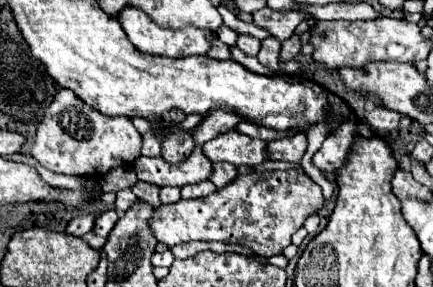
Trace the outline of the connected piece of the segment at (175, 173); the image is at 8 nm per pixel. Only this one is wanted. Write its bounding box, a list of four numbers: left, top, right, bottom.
[134,146,212,186]

